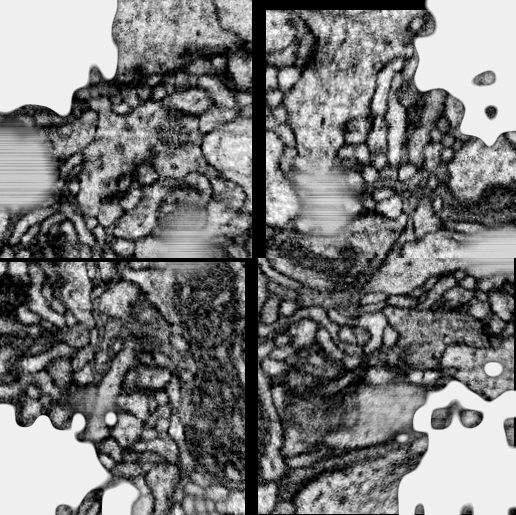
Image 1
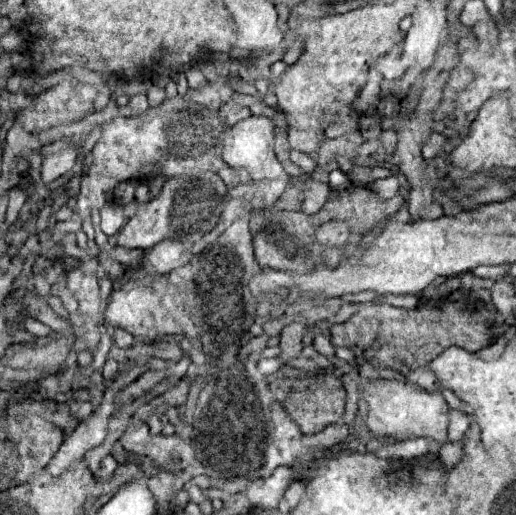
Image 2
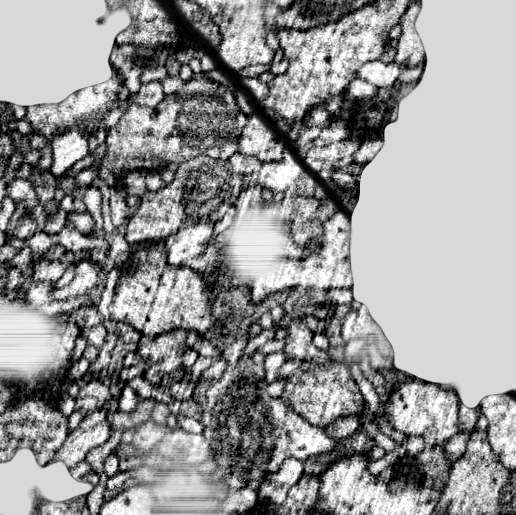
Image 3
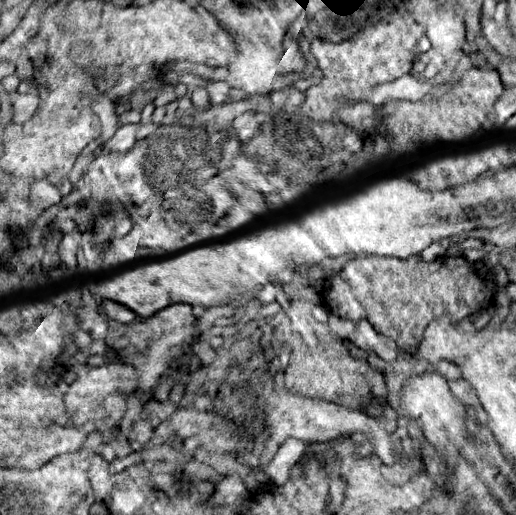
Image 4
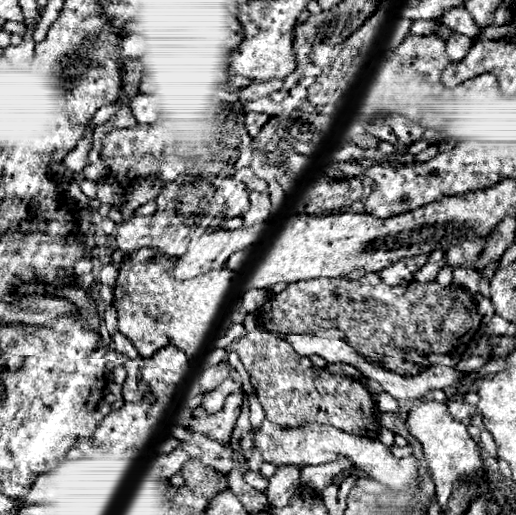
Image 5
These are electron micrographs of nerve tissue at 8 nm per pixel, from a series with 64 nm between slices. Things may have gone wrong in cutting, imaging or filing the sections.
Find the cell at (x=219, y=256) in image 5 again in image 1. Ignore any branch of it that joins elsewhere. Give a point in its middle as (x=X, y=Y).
(x=149, y=251)

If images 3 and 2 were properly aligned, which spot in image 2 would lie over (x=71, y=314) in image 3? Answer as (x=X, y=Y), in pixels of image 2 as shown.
(x=65, y=319)

